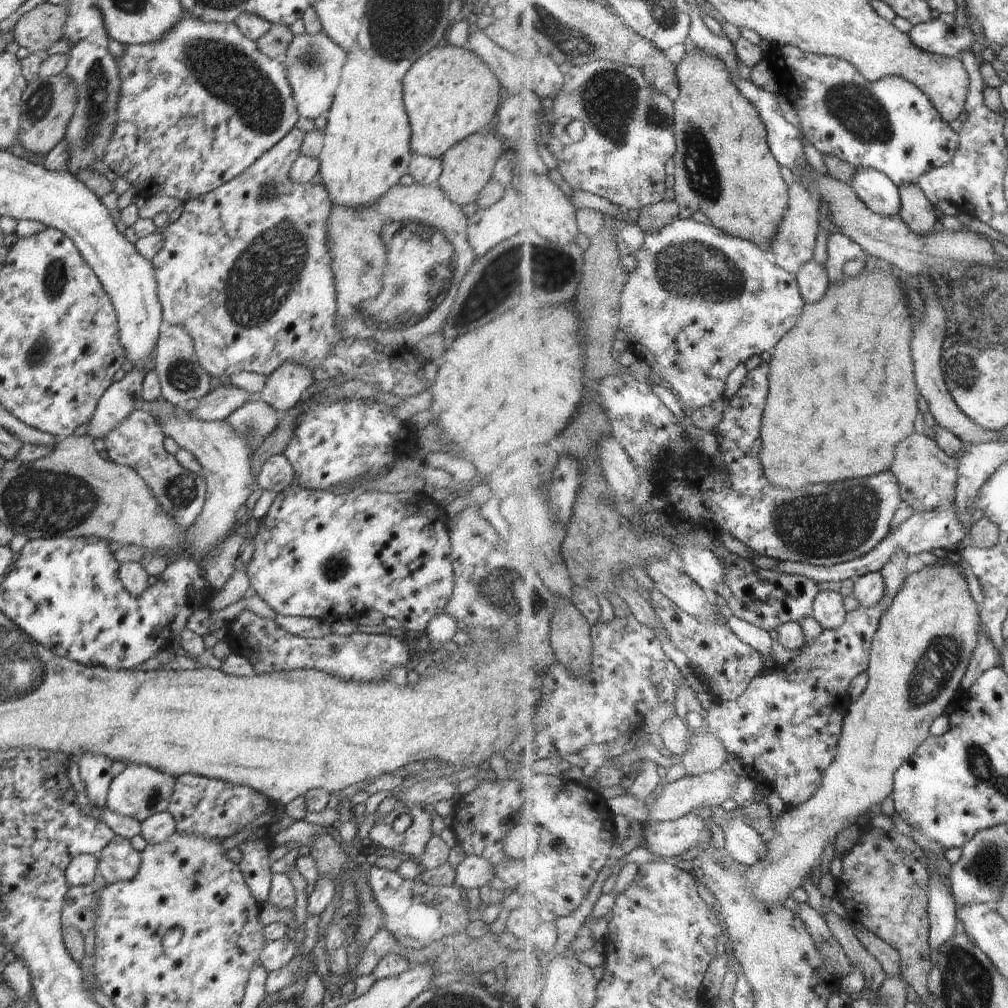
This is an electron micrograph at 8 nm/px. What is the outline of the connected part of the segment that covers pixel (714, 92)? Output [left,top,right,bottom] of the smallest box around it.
[675,49,791,247]

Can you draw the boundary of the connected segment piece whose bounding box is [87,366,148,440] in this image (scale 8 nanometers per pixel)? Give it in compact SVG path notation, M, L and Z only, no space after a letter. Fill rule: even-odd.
M134 366L120 381L114 381L99 398L89 424L88 436L103 438L131 412L148 408L142 396L145 368Z

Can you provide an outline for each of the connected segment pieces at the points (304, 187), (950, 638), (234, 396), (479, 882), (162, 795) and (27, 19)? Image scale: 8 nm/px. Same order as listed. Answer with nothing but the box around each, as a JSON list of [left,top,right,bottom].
[[151,126,344,378],[748,561,983,902],[190,385,260,421],[454,855,495,890],[106,764,174,822],[13,1,67,53]]

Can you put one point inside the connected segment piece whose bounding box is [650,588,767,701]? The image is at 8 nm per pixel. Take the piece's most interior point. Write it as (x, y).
(730, 664)

